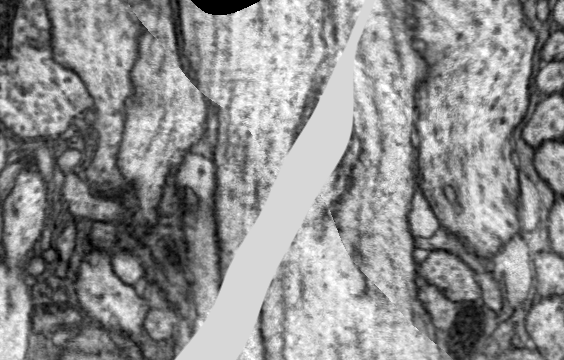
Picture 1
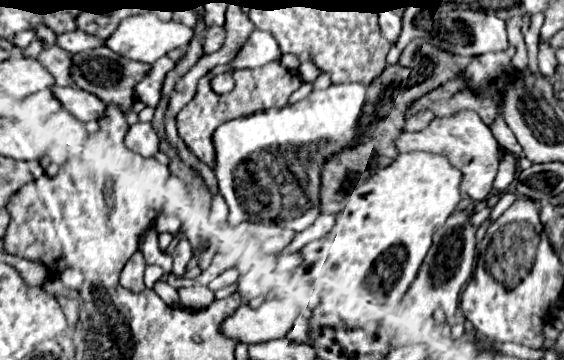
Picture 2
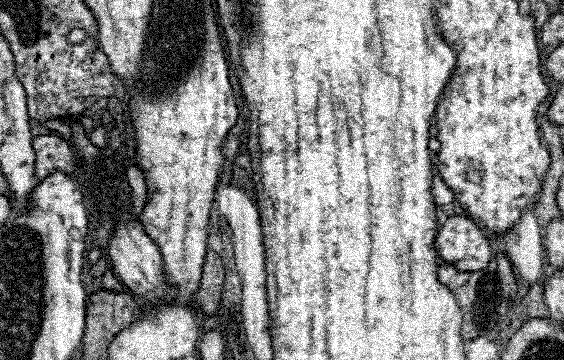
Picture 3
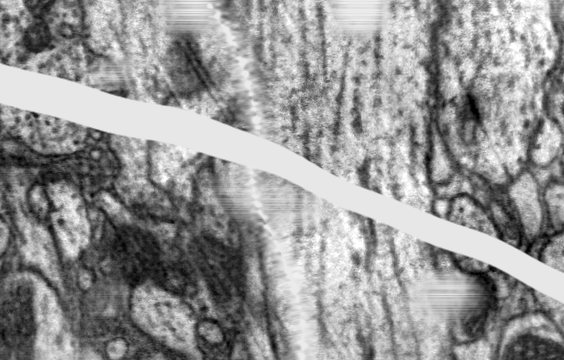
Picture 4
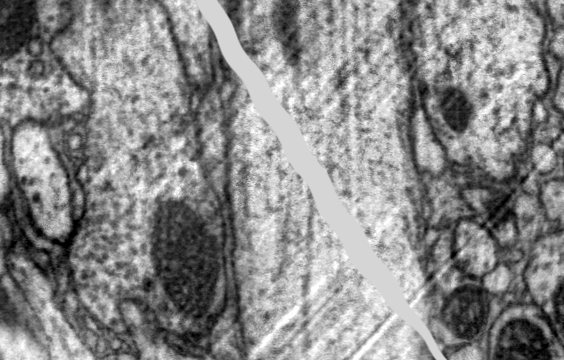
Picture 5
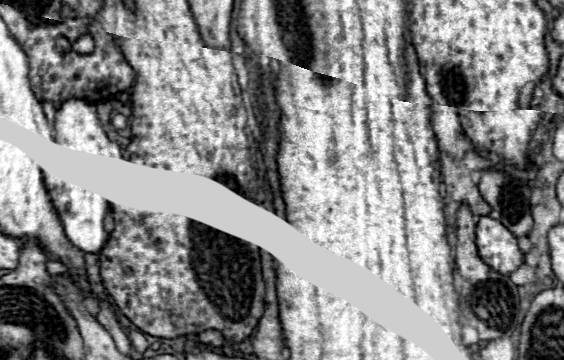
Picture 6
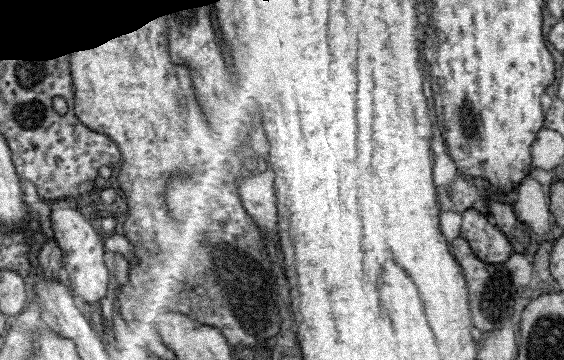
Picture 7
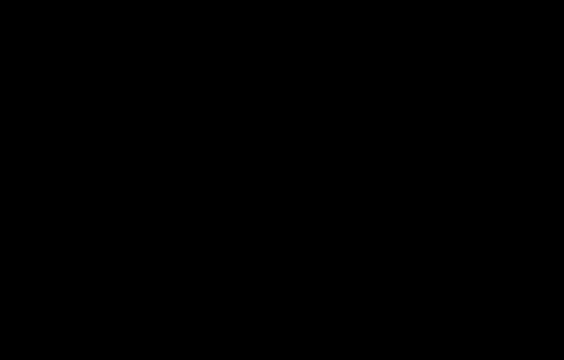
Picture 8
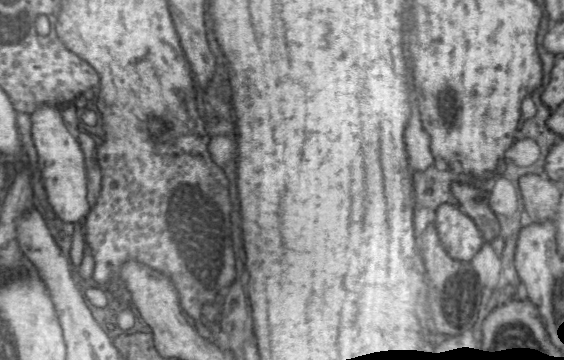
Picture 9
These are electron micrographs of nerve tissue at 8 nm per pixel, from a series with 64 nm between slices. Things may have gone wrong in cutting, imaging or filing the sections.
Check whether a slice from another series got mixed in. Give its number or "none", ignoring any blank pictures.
2

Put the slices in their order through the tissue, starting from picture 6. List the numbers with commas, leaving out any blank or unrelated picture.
6, 5, 9, 7, 4, 1, 3

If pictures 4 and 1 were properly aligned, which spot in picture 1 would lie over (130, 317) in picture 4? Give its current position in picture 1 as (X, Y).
(79, 306)

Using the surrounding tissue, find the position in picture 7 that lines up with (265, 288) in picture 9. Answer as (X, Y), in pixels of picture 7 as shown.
(316, 340)

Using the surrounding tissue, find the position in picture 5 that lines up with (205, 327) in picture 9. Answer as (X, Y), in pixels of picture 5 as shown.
(190, 349)

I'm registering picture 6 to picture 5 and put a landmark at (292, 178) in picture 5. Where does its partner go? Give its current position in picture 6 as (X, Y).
(338, 159)

